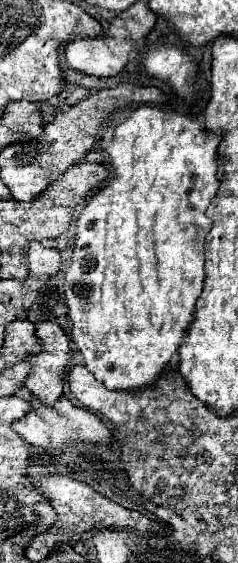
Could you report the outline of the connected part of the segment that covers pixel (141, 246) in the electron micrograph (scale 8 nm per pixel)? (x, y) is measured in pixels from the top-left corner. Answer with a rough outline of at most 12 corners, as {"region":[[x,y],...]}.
{"region":[[120,112],[80,212],[70,338],[148,386],[204,282],[220,134]]}

